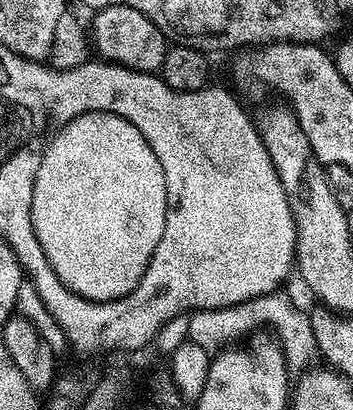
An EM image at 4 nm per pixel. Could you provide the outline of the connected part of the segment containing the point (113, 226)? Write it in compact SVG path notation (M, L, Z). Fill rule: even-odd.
M107 112L82 113L79 121L73 123L61 137L55 141L51 151L45 157L45 163L40 166L39 179L37 179L37 189L35 189L35 227L39 233L39 239L49 255L50 266L57 272L57 277L61 279L67 289L75 294L81 295L87 301L109 302L116 301L117 298L127 297L134 292L137 283L140 282L141 275L145 273L145 268L152 259L153 251L161 241L161 235L165 229L165 215L167 214L167 196L165 195L165 173L161 167L160 160L154 155L153 149L149 147L148 141L141 131L128 120L121 116L115 116Z

